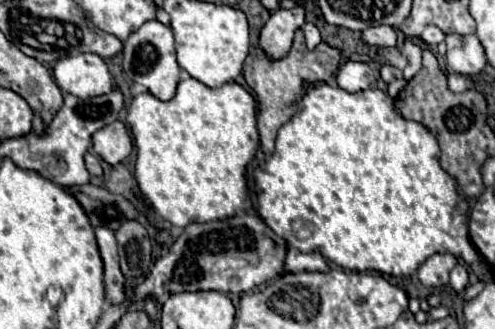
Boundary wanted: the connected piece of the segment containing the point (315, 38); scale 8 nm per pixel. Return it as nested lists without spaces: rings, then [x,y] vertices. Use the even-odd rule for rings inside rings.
[[[306,22],[302,27],[302,31],[305,36],[307,48],[310,51],[314,50],[322,41],[319,29],[313,23]]]

